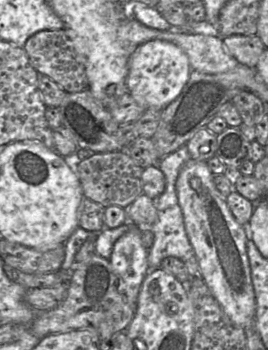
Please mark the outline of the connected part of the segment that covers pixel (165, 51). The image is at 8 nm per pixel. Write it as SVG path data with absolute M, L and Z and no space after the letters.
M151 40L139 45L130 54L127 91L145 109L163 110L182 92L191 71L188 56L179 46L164 40Z

